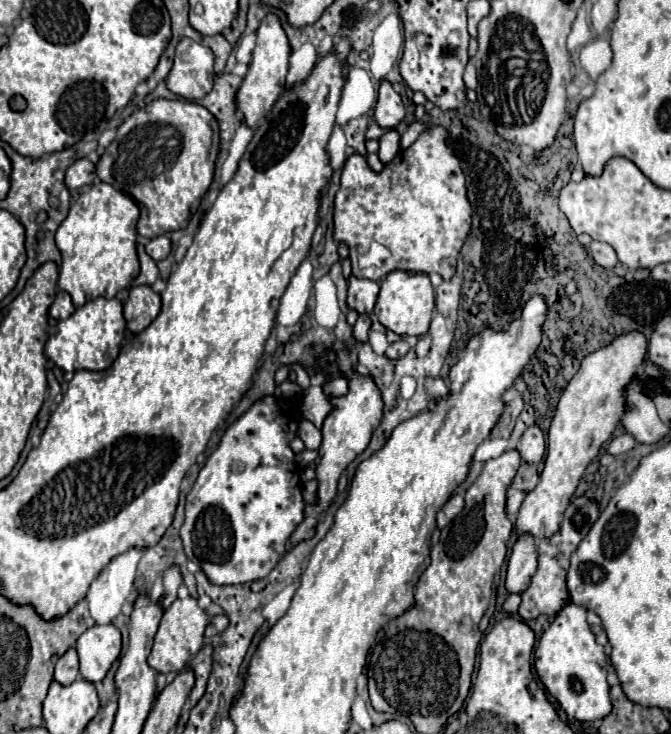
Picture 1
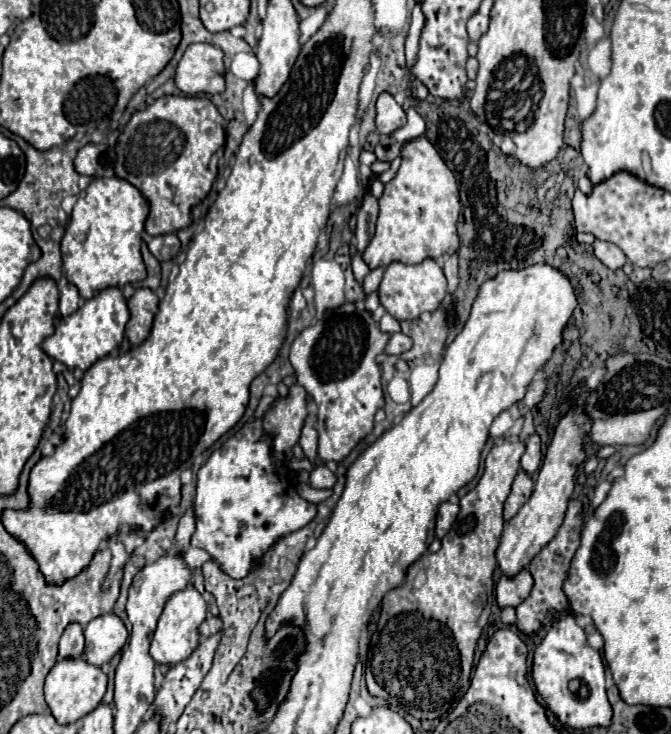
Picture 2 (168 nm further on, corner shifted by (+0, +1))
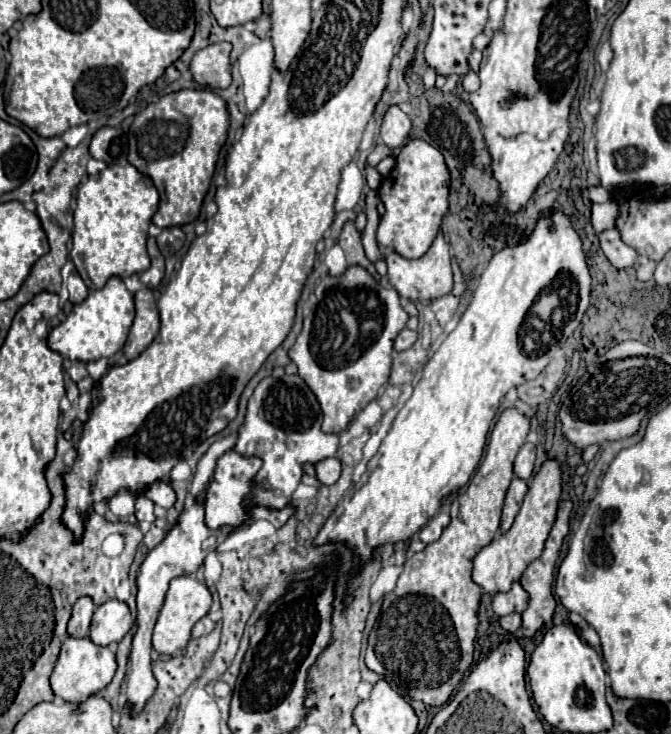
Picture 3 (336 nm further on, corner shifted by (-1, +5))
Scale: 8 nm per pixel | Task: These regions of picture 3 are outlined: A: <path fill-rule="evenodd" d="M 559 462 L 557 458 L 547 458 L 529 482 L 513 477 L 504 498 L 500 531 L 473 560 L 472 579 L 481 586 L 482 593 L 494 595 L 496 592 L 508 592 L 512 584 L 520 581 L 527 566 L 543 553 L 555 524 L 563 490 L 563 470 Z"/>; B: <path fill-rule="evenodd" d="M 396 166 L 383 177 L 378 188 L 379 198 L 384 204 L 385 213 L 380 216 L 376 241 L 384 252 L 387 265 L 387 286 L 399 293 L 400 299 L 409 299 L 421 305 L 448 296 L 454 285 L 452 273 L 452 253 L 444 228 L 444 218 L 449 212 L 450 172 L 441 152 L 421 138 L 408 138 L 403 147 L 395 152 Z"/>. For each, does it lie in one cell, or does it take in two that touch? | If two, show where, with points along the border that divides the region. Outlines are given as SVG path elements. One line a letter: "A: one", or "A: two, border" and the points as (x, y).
A: two, border (529, 482), (528, 490), (512, 523), (505, 531), (499, 532)
B: two, border (442, 231), (435, 236), (428, 248), (419, 257), (407, 258), (391, 248), (384, 250)

